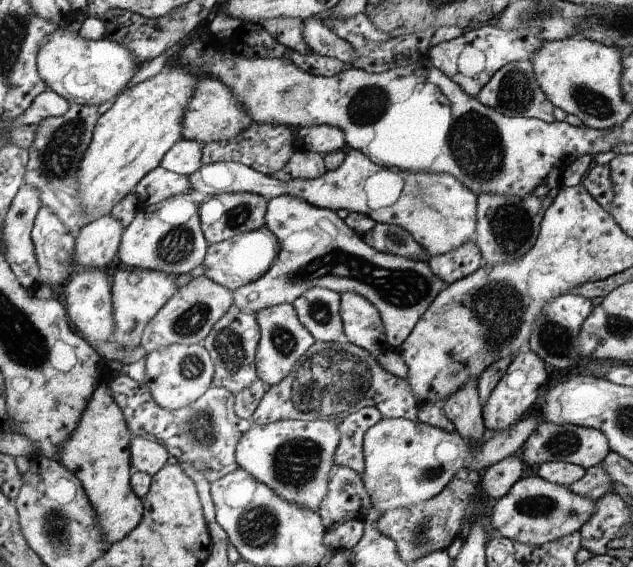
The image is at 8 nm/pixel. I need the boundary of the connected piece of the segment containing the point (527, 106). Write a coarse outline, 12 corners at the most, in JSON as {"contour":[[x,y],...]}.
{"contour":[[531,60],[506,64],[478,99],[505,116],[557,121]]}

